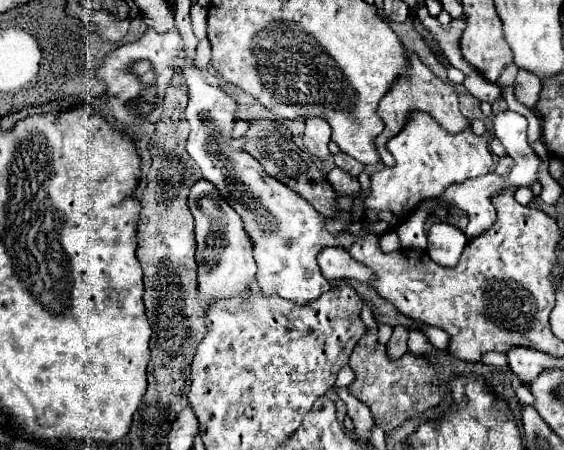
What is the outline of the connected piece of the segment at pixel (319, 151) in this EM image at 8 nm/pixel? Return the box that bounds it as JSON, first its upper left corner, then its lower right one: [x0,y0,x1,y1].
[304,117,330,159]

